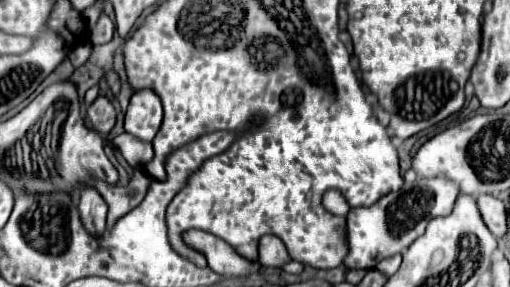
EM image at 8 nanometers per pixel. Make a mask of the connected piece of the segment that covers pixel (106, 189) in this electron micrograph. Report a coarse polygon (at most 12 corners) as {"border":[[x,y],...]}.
{"border":[[136,170],[128,186],[98,182],[108,204],[108,226],[142,202],[150,176]]}

